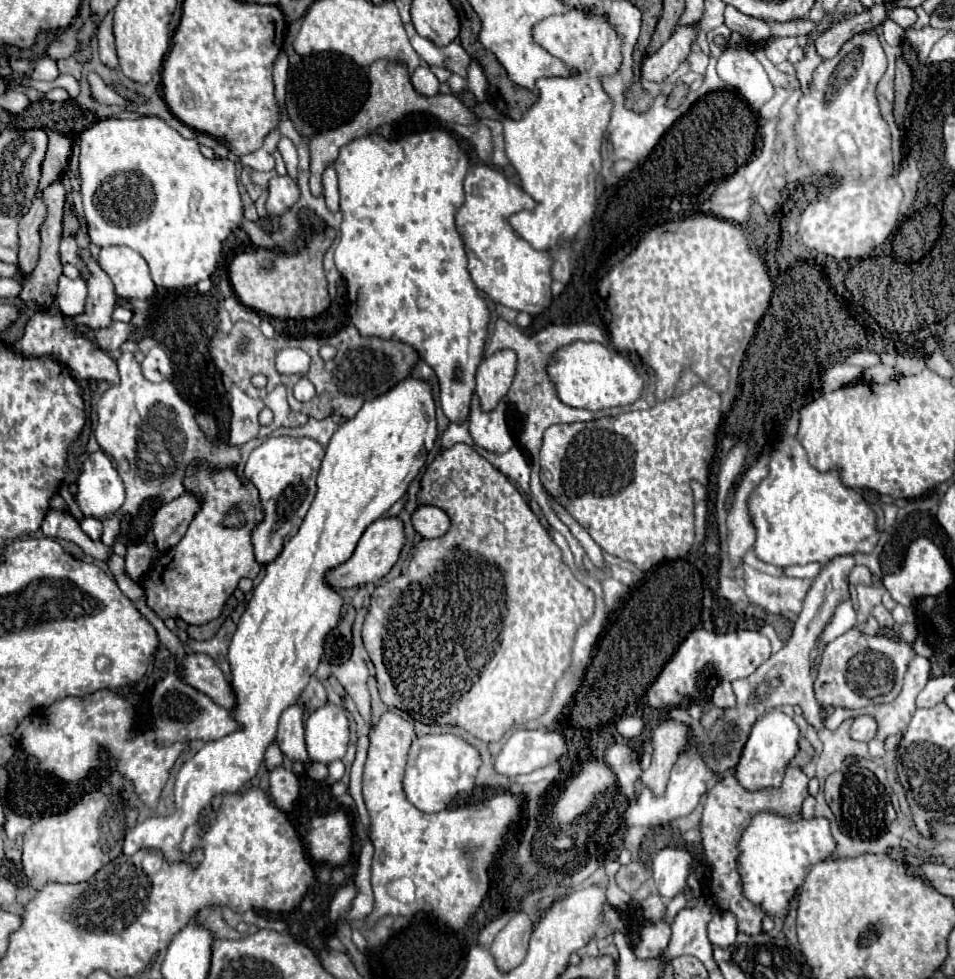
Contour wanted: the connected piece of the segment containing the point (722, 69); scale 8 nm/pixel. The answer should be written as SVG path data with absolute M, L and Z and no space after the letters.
M727 48L717 60L717 74L725 84L737 88L753 110L759 110L775 94L773 84L750 50Z

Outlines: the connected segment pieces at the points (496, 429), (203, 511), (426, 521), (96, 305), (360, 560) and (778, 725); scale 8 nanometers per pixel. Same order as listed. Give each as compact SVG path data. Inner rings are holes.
M473 394L469 412L469 432L477 446L491 452L507 452L513 446L513 438L505 422L505 408L507 402L501 400L501 404L493 408L493 412L481 412L481 404L477 404L477 394Z
M197 460L197 464L189 468L189 476L185 476L185 494L197 496L201 508L193 516L181 542L157 558L157 564L151 566L151 572L141 580L141 588L145 588L149 608L153 608L161 620L179 618L187 624L201 626L221 616L225 602L237 590L241 578L255 580L261 572L263 564L255 560L251 534L263 520L263 508L257 488L253 488L253 484L245 484L235 466L211 468L203 460ZM233 506L247 516L247 524L243 528L221 526L223 516Z
M419 506L413 514L413 526L423 538L439 538L449 530L449 516L437 506Z
M81 246L77 250L77 254L85 262L85 268L89 270L89 278L87 278L89 294L87 294L85 314L75 316L73 320L77 324L87 324L89 328L105 328L111 324L111 314L117 304L117 296L113 292L113 282L103 272L103 268L93 258L93 254L87 246Z
M393 516L393 518L379 518L379 520L375 520L363 532L363 536L361 536L353 556L345 564L337 566L335 570L331 570L327 574L329 584L335 586L337 590L341 590L341 588L349 588L349 586L359 586L359 584L381 580L383 576L387 576L391 572L391 568L399 560L399 554L401 554L405 542L407 542L407 536L405 536L405 528L403 528L403 520L401 518Z
M781 710L767 712L751 728L751 734L747 738L747 744L741 752L739 764L735 768L737 782L747 792L757 792L757 790L765 790L765 788L779 788L781 780L785 776L785 768L791 764L791 760L799 752L799 738L801 738L799 726L793 722L791 716L783 714Z

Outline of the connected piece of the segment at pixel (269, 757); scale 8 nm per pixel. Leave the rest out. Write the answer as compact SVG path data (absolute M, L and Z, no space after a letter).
M273 742L269 748L267 748L267 752L265 752L265 764L267 764L267 768L275 768L275 766L279 766L281 762L283 762L283 752L281 752L281 748L277 748L277 742Z

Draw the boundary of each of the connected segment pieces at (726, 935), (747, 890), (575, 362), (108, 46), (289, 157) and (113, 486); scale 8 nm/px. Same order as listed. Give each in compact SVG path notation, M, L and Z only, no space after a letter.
M717 912L709 922L709 940L717 944L717 948L729 948L737 938L737 916L733 912Z
M757 814L739 842L739 874L743 878L743 894L771 916L785 916L787 908L801 888L809 868L825 860L835 848L835 840L825 818L791 822L777 814Z
M575 340L559 348L553 360L547 364L549 380L555 386L559 400L571 408L583 410L603 410L613 406L627 406L641 396L643 380L639 378L635 366L625 356L613 356L609 348L599 342Z
M113 12L105 14L105 20L101 20L99 30L97 30L97 42L99 42L99 58L105 66L117 68L117 54L115 54L115 38L111 30L111 20Z
M281 138L279 140L279 152L287 164L287 174L297 180L297 150L293 146L293 142L289 138Z
M97 450L87 456L81 466L77 480L77 504L85 516L107 518L111 512L119 510L125 500L123 482L111 462L111 458Z

